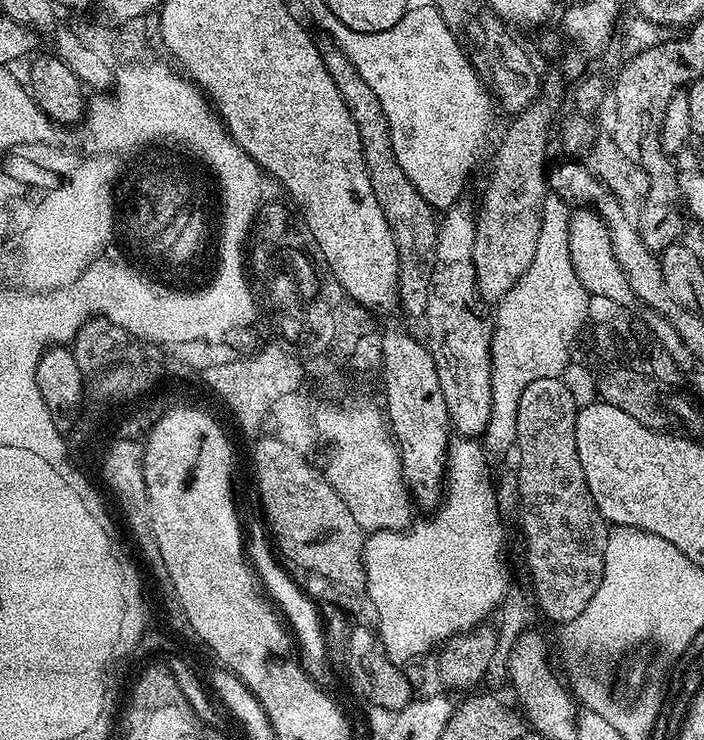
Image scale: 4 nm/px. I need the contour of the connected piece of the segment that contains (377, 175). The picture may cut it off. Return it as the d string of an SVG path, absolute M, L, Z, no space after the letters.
M392 157L392 168L388 168L388 164L380 168L376 160L370 160L367 162L366 170L370 174L375 198L395 236L395 246L399 254L399 305L410 315L416 318L423 317L429 298L429 282L433 274L434 258L437 256L439 228L437 213L406 177L406 172L398 165L396 157Z

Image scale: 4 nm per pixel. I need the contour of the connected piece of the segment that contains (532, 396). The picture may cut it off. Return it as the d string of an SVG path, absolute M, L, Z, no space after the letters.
M561 377L541 378L523 390L518 401L517 440L515 455L520 455L520 469L514 472L520 491L518 513L520 528L524 531L524 548L528 551L528 572L532 575L532 592L540 612L557 626L569 624L594 598L594 590L602 582L604 555L608 541L609 525L598 510L582 474L576 445L576 413L578 409L570 390L566 390Z

